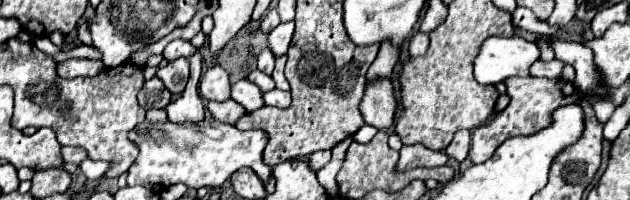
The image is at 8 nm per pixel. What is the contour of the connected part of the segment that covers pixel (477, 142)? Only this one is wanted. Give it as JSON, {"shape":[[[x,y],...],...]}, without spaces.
{"shape":[[[511,77],[505,81],[507,85],[507,95],[511,97],[507,109],[503,109],[493,121],[489,121],[483,127],[477,127],[471,137],[471,159],[473,163],[483,163],[487,161],[497,147],[517,135],[531,135],[537,131],[537,127],[547,127],[551,123],[551,113],[553,107],[561,107],[567,103],[575,103],[577,99],[583,97],[581,91],[575,89],[573,83],[567,83],[563,79],[541,79],[541,77]]]}

